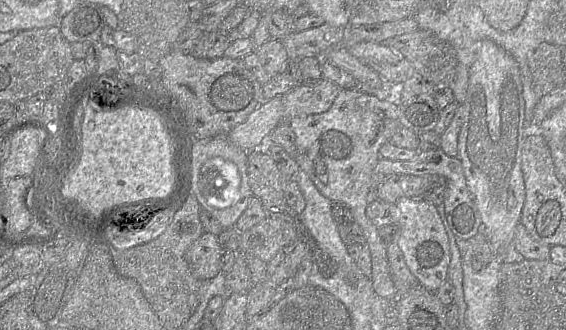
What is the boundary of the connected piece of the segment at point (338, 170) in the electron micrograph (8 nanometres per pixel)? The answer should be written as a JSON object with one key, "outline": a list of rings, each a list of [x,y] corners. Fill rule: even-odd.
{"outline":[[[359,88],[341,89],[332,106],[320,114],[308,116],[296,116],[287,121],[296,135],[295,160],[301,170],[311,178],[322,195],[332,202],[346,204],[365,235],[366,243],[371,252],[372,261],[372,284],[375,292],[387,300],[395,300],[398,297],[392,280],[387,258],[387,246],[382,241],[379,228],[367,217],[366,209],[373,198],[373,171],[380,159],[381,146],[390,141],[396,129],[401,125],[400,110],[394,97],[381,99],[376,95],[369,94]]]}

